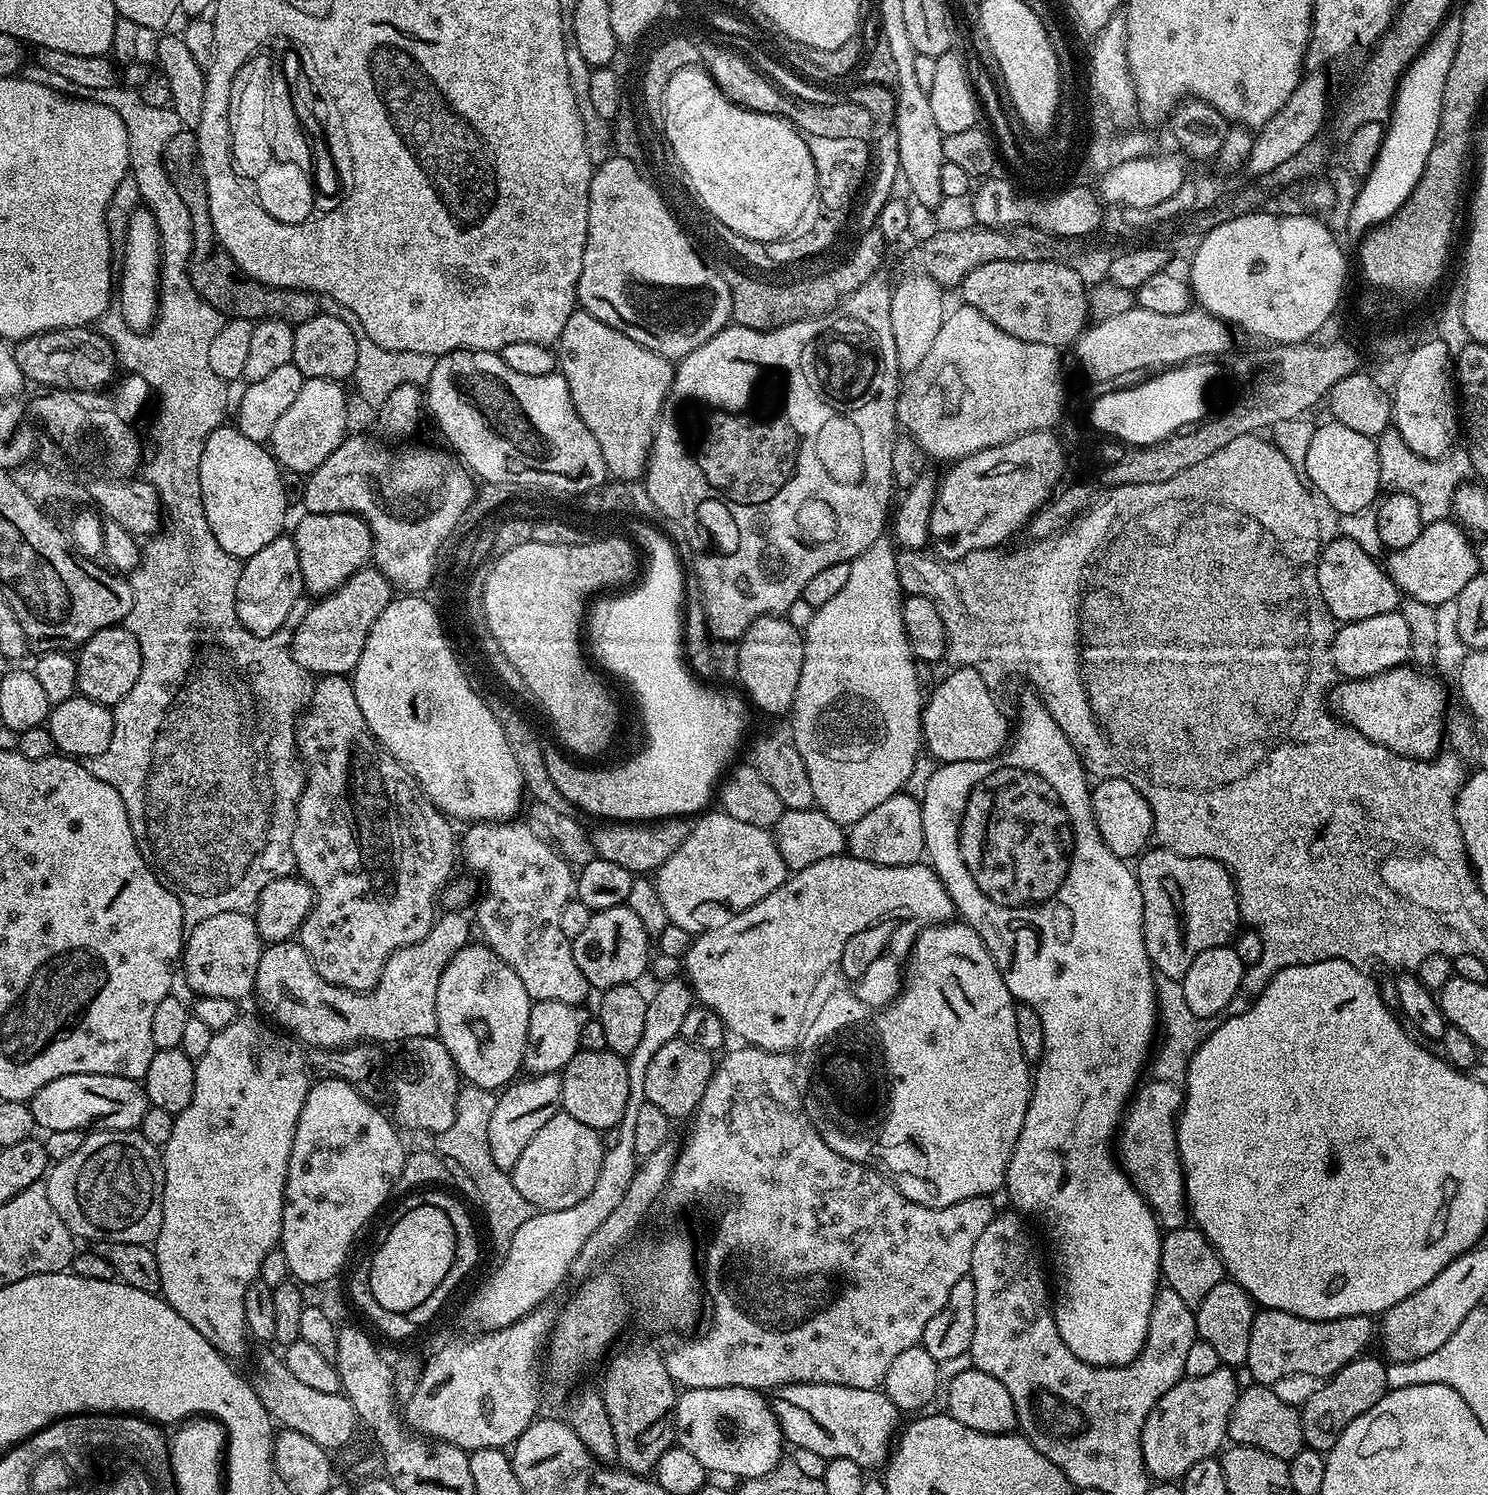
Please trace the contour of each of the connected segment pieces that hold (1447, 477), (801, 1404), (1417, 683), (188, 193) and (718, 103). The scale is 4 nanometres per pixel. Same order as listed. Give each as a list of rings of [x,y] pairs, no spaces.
[[[1389,428],[1377,439],[1379,450],[1379,480],[1387,491],[1406,493],[1418,503],[1420,517],[1425,523],[1447,519],[1451,515],[1453,496],[1471,477],[1472,460],[1467,449],[1453,449],[1447,456],[1430,461],[1414,454],[1405,444],[1400,432]]]
[[[787,1384],[771,1393],[770,1403],[784,1439],[792,1448],[814,1450],[814,1454],[822,1454],[827,1461],[850,1458],[850,1462],[858,1462],[858,1466],[865,1470],[879,1469],[887,1461],[894,1437],[901,1427],[900,1409],[894,1406],[894,1402],[890,1402],[890,1398],[880,1388],[858,1390],[854,1386],[837,1384]]]
[[[1401,666],[1361,680],[1345,679],[1334,688],[1335,711],[1345,724],[1357,728],[1366,738],[1386,746],[1392,752],[1412,760],[1431,760],[1441,751],[1440,742],[1442,746],[1445,739],[1445,712],[1450,707],[1450,700],[1443,686],[1434,677],[1427,675],[1430,674],[1419,667]]]
[[[182,130],[174,138],[170,138],[170,142],[166,142],[164,169],[166,178],[170,178],[174,190],[178,190],[178,198],[182,198],[186,210],[190,210],[192,253],[188,273],[194,290],[204,301],[214,306],[214,310],[218,310],[221,317],[234,320],[281,320],[295,326],[310,322],[310,318],[318,315],[321,301],[317,293],[305,292],[302,288],[271,288],[252,280],[216,241],[214,226],[210,222],[210,202],[206,198],[206,178],[202,174],[198,158],[198,142],[191,131]]]
[[[700,66],[679,69],[669,78],[664,104],[658,111],[665,122],[666,138],[682,170],[690,182],[694,182],[695,199],[704,203],[713,221],[724,223],[731,235],[742,236],[748,242],[757,240],[760,246],[793,237],[801,231],[800,223],[813,215],[812,207],[815,209],[818,204],[816,171],[803,135],[787,120],[754,113],[728,100]]]

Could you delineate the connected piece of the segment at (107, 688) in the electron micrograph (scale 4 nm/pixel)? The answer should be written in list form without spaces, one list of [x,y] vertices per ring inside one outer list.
[[[127,626],[98,630],[79,649],[76,656],[76,690],[79,695],[90,698],[99,704],[114,706],[138,682],[142,670],[142,650],[138,638]]]

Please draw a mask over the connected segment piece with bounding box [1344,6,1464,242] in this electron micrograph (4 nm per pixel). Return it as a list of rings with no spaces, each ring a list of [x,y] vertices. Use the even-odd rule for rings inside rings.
[[[1453,7],[1431,41],[1401,76],[1382,148],[1375,158],[1374,166],[1368,171],[1368,175],[1363,177],[1351,204],[1347,230],[1344,233],[1347,239],[1352,238],[1352,241],[1358,242],[1368,229],[1389,220],[1405,204],[1406,198],[1420,181],[1426,158],[1433,149],[1437,130],[1440,128],[1446,77],[1450,72],[1454,54],[1457,53],[1458,42],[1461,41],[1463,12],[1461,7]]]

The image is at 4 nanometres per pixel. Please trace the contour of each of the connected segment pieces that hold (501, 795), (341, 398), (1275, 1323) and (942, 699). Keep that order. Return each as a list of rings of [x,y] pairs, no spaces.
[[[420,594],[397,595],[386,610],[378,614],[378,622],[370,626],[366,646],[362,646],[362,658],[358,658],[356,671],[350,676],[358,710],[362,710],[362,718],[366,718],[373,738],[416,779],[420,791],[445,816],[463,822],[513,819],[526,795],[520,791],[519,772],[505,748],[508,739],[500,734],[492,716],[488,716],[484,705],[461,679],[441,639],[442,616],[424,598]]]
[[[326,378],[305,379],[298,398],[286,409],[286,414],[274,422],[270,451],[276,457],[281,469],[307,474],[318,470],[334,450],[349,435],[348,396],[344,393],[345,385],[338,380]]]
[[[1266,1308],[1257,1311],[1250,1326],[1250,1354],[1246,1371],[1260,1386],[1276,1386],[1287,1376],[1334,1375],[1342,1366],[1365,1355],[1368,1343],[1374,1340],[1371,1316],[1347,1316],[1337,1320],[1307,1320],[1282,1310]]]
[[[956,666],[951,671],[944,681],[941,679],[931,689],[932,697],[929,700],[927,697],[922,704],[920,730],[927,755],[929,752],[940,764],[988,760],[1000,755],[1010,740],[1010,720],[1008,724],[1007,718],[1000,713],[1000,708],[988,689],[991,688],[989,681],[973,668]]]

